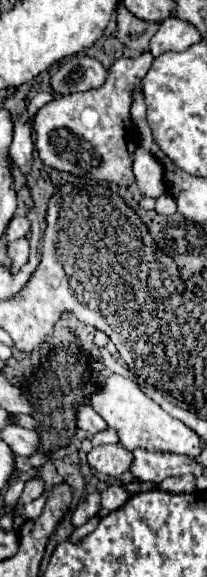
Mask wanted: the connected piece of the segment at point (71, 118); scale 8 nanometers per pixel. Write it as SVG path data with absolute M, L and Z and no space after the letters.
M143 52L137 60L121 58L109 68L107 82L101 88L57 96L39 108L33 118L33 130L37 138L35 144L41 146L41 162L75 176L87 176L89 166L89 178L119 186L129 186L135 182L131 164L133 152L139 146L139 134L129 116L131 90L139 88L141 78L147 74L151 62L151 52Z

